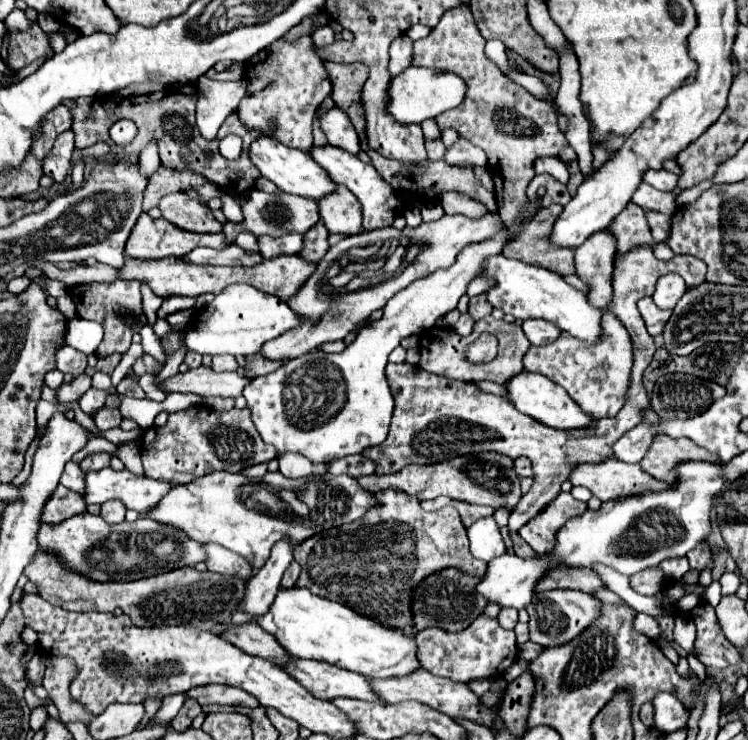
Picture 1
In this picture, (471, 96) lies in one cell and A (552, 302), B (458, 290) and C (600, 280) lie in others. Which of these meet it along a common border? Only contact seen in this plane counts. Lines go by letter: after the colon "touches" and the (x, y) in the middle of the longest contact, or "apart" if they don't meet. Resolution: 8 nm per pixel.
A: touches (533, 264)
B: touches (508, 238)
C: touches (573, 262)

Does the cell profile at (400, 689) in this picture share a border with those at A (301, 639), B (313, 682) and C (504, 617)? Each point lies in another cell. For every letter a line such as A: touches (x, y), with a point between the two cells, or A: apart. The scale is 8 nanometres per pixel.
A: touches (393, 675)
B: touches (372, 690)
C: apart

